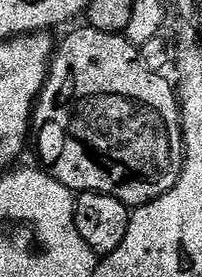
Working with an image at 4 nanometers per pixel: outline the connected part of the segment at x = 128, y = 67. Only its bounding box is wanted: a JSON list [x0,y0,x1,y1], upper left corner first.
[33,26,183,206]

